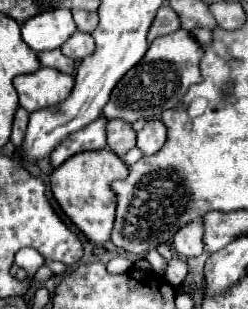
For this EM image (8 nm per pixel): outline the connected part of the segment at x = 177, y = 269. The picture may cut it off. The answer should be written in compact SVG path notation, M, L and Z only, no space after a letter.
M174 257L168 263L167 269L165 271L165 279L173 286L180 286L184 281L187 273L187 264L183 260Z

